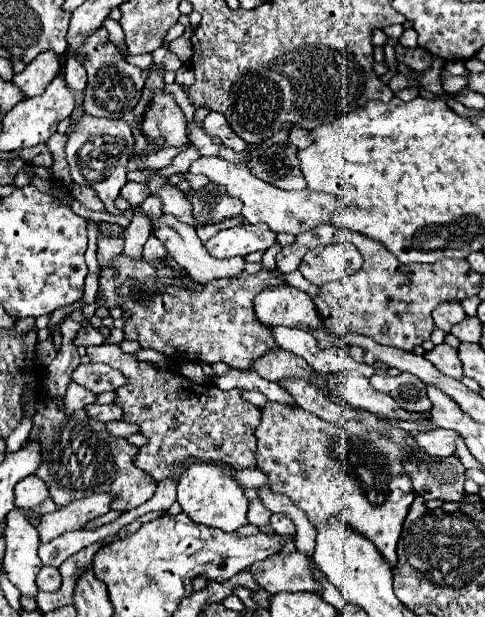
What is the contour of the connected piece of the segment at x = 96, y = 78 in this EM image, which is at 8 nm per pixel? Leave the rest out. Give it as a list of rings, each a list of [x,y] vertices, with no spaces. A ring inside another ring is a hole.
[[[100,28],[96,34],[92,34],[84,46],[78,52],[72,54],[84,54],[88,60],[84,62],[84,68],[88,72],[88,84],[84,90],[84,114],[100,116],[100,118],[122,118],[130,122],[132,110],[136,102],[140,100],[142,88],[144,88],[144,74],[138,66],[132,66],[126,62],[126,58],[118,52],[118,48],[108,40],[108,32]]]

